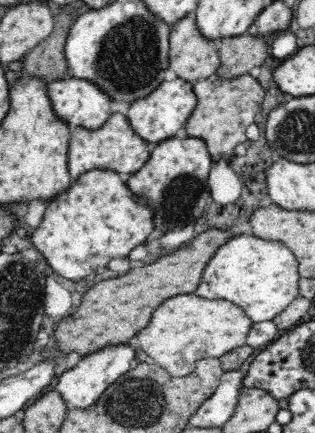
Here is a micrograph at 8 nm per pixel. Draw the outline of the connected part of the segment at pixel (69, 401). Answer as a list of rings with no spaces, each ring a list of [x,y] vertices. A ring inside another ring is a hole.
[[[129,344],[111,345],[106,349],[85,355],[84,359],[59,377],[55,390],[59,392],[68,408],[88,410],[90,406],[94,406],[98,402],[98,398],[110,384],[114,384],[120,376],[126,375],[126,372],[132,370],[135,365],[135,350]]]

